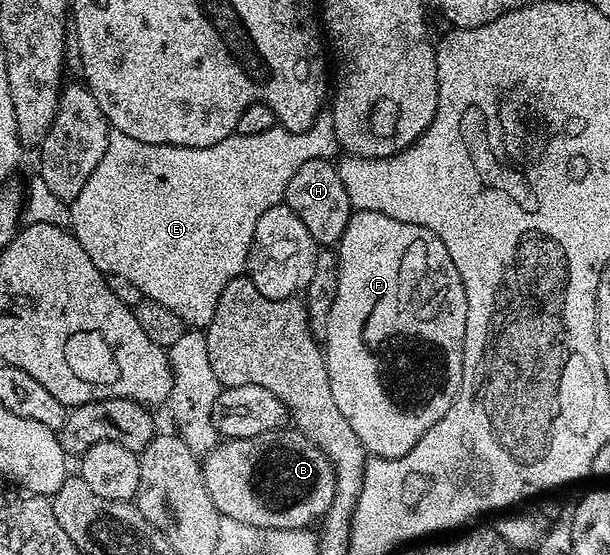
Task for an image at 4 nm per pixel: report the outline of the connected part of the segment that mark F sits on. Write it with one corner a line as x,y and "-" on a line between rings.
352,211
349,226
345,226
345,234
341,234
337,245
337,290
333,298
333,306
327,315
325,333
325,355
329,370
329,390
333,390
333,402
337,402
337,410
345,414
349,426
353,426
357,438
365,446
371,456
381,458
401,458
421,442
425,430
437,426
441,418
445,418
449,406
457,398
457,390
463,377
463,343
465,342
465,318
467,317
467,299
465,286
461,282
461,274
457,274
457,266
453,266
453,258
449,258
449,250
445,250
445,242
433,234
425,226
417,226
413,222
397,222
397,218
389,218
380,212

